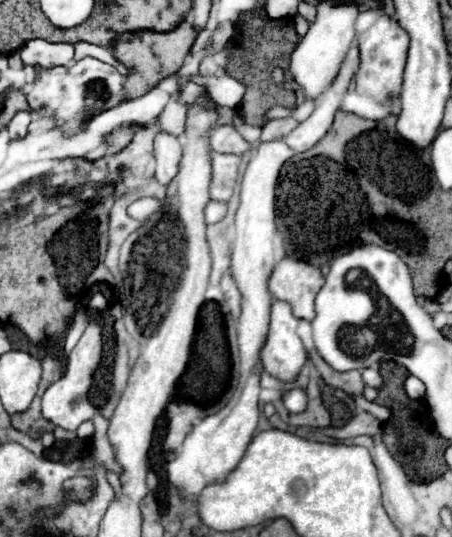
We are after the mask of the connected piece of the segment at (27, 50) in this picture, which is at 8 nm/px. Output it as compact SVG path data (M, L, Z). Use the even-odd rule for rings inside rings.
M28 40L19 50L24 66L36 64L68 64L72 60L70 44L54 44L46 40Z

